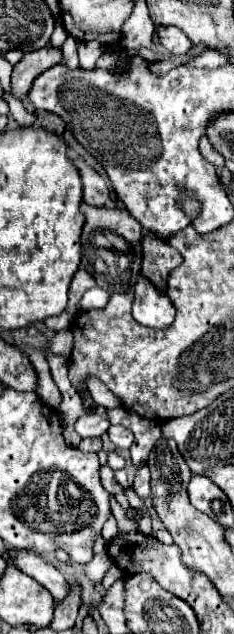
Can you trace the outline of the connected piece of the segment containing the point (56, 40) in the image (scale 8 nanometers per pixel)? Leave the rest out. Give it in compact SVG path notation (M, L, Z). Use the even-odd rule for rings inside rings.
M56 20L56 24L54 24L54 34L52 34L50 44L52 44L54 48L60 48L60 46L64 44L64 40L66 40L66 38L68 38L68 32L64 30L62 22L60 22L60 20Z

